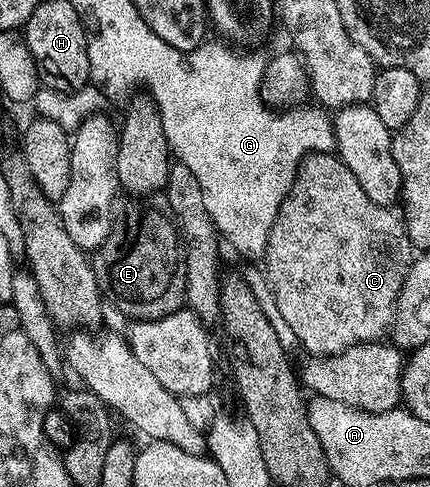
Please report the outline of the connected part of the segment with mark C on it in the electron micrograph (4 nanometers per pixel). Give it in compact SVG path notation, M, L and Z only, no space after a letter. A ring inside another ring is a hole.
M317 151L314 155L307 155L299 164L299 171L291 186L291 192L285 197L285 201L279 206L273 227L267 238L267 249L265 252L265 274L271 283L271 292L275 298L274 310L279 311L283 323L295 334L295 339L308 352L311 357L322 357L324 355L335 355L346 347L352 347L358 343L373 343L384 338L383 335L392 330L395 322L395 309L399 301L399 294L403 292L403 282L413 262L413 248L411 238L407 235L407 228L400 216L392 208L382 207L369 199L365 189L361 187L361 181L349 173L349 169L339 159L338 154L326 151Z

